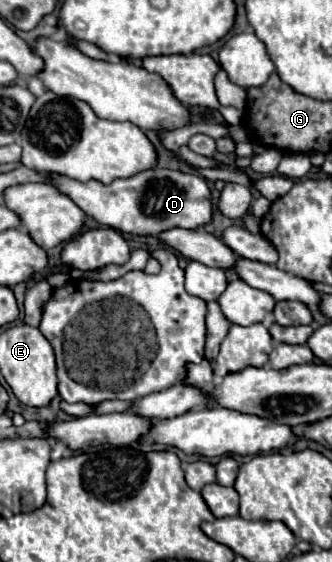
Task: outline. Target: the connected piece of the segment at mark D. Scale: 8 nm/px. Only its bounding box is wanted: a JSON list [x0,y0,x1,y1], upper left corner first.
[51,168,213,236]

